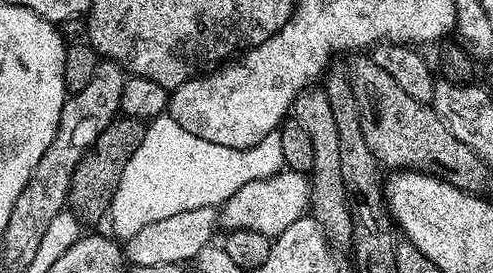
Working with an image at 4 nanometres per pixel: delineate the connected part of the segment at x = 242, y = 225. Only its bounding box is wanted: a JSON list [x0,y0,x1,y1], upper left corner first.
[219,170,311,238]

